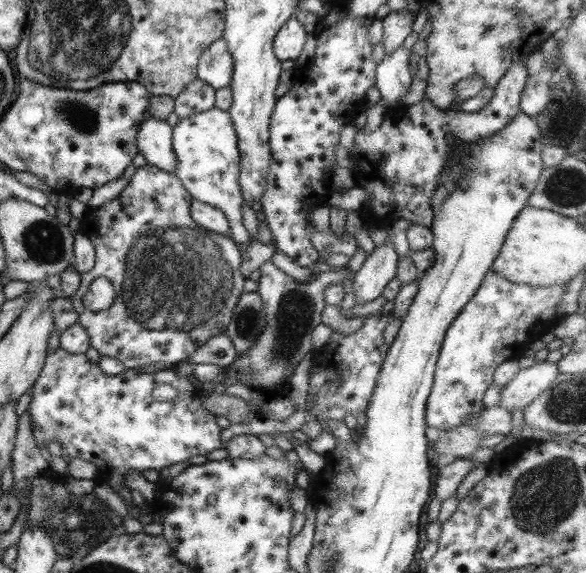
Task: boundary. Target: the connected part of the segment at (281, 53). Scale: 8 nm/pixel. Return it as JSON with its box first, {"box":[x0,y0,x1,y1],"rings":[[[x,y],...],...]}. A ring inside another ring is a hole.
{"box":[272,17,305,62],"rings":[[[289,17],[283,26],[277,31],[275,35],[272,51],[275,58],[283,62],[283,60],[295,60],[303,48],[305,42],[305,29],[299,21],[294,17]]]}

